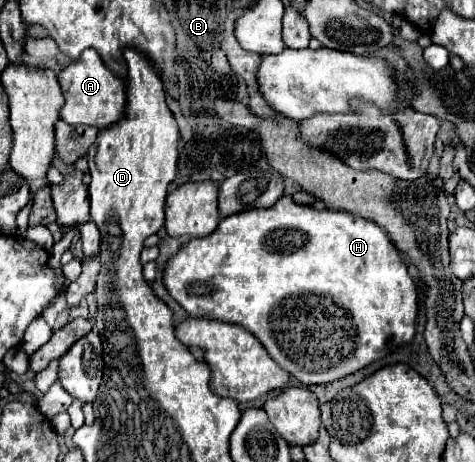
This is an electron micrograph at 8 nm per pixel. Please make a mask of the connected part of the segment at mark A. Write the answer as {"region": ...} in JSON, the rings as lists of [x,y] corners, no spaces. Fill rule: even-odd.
{"region":[[[86,49],[82,57],[70,63],[58,75],[66,105],[62,107],[62,119],[68,125],[88,125],[96,129],[108,129],[126,117],[126,89],[124,83],[106,69],[100,55],[94,49]]]}

